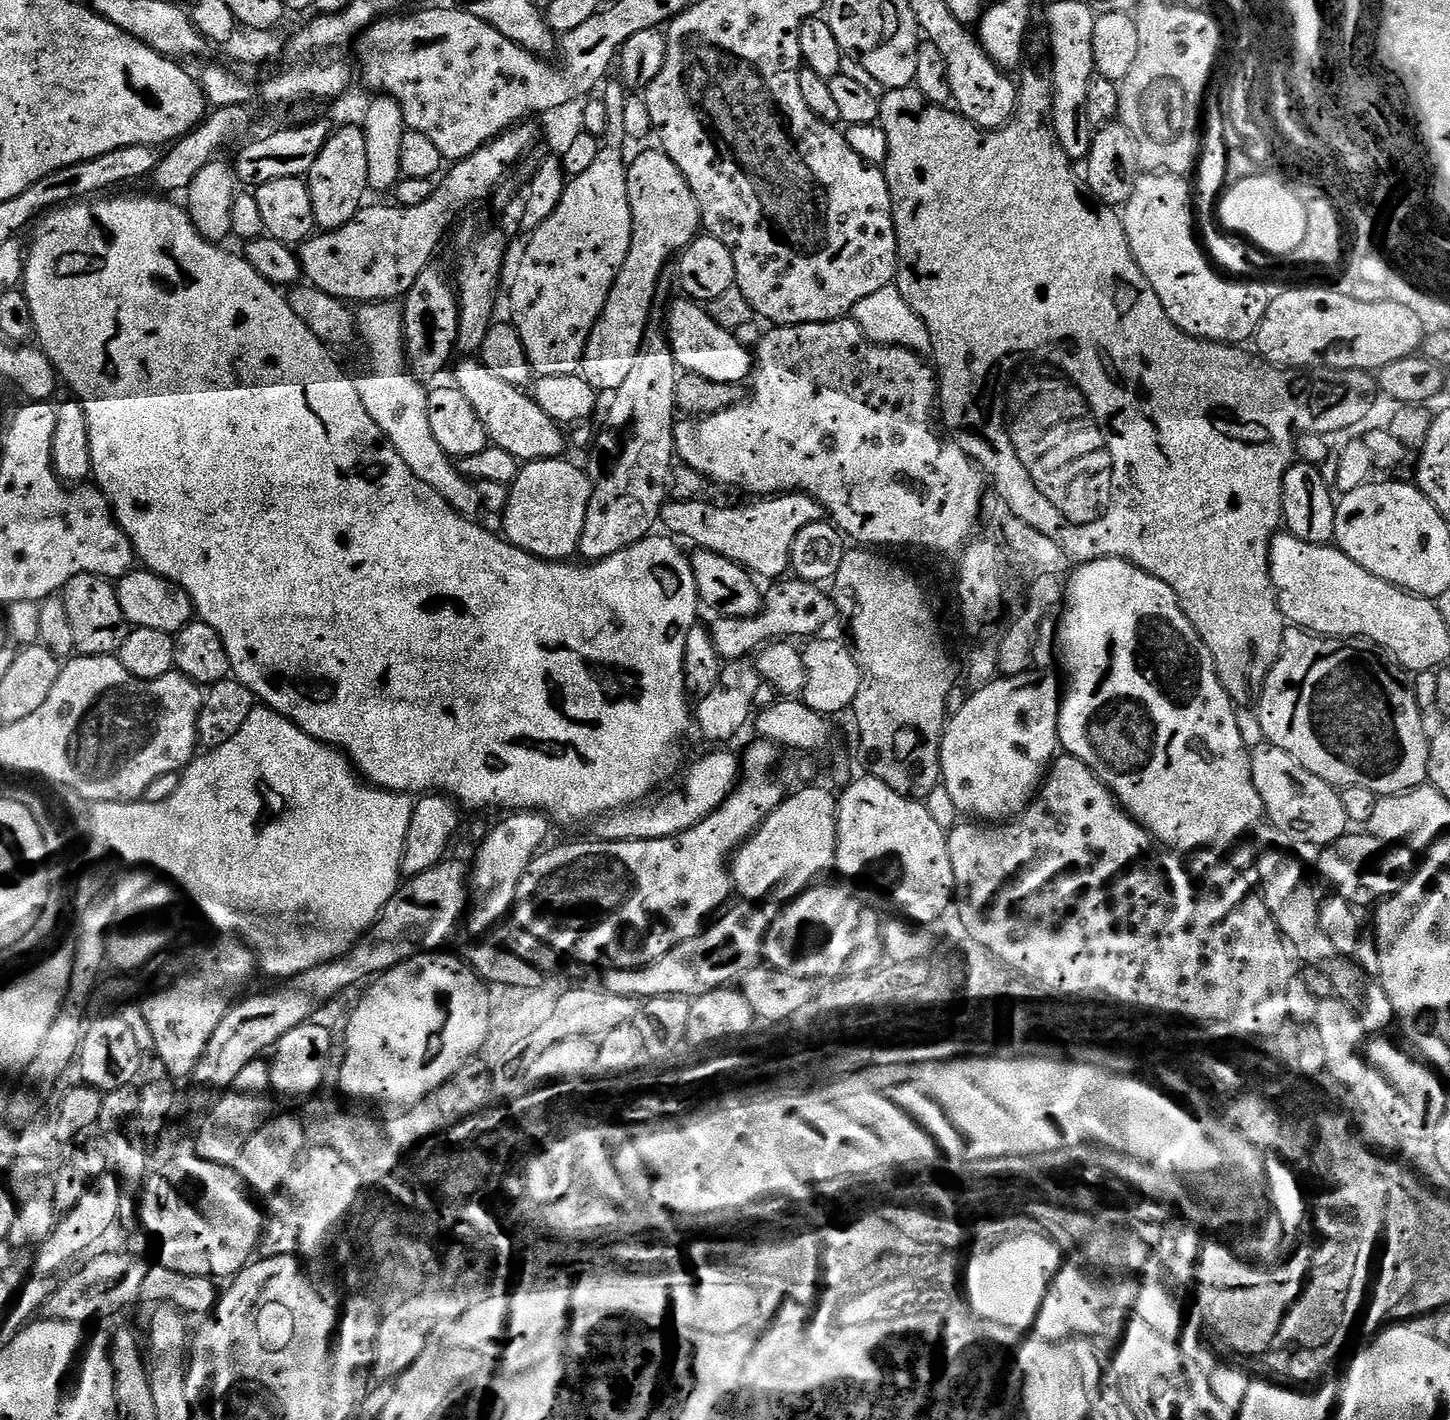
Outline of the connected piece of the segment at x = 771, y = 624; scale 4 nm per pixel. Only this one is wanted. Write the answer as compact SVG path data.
M784 578L771 586L773 588L769 592L763 593L762 607L759 612L752 616L716 618L716 621L710 624L712 641L721 661L731 662L751 657L757 650L773 642L796 638L792 636L815 637L823 633L820 631L834 620L832 597L821 585L795 578Z

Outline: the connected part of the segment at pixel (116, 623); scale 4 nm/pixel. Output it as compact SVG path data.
M78 574L62 590L66 606L66 618L74 630L74 646L81 656L110 656L119 653L122 642L126 642L130 625L122 614L118 602L117 585L111 580L94 574Z

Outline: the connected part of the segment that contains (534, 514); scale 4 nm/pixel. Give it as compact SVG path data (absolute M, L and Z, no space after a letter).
M566 459L527 461L521 467L518 478L514 478L514 482L506 492L508 501L502 513L502 519L504 519L503 539L516 548L529 552L531 556L539 556L541 560L564 562L575 557L582 538L582 526L586 522L586 506L592 493L590 477L583 467L575 468Z

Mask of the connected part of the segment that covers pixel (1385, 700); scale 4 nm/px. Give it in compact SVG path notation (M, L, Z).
M1289 627L1280 657L1258 693L1263 739L1278 746L1278 750L1286 750L1310 774L1337 790L1363 786L1379 798L1419 788L1428 779L1430 732L1424 729L1425 713L1418 706L1415 691L1400 681L1399 674L1389 657L1367 640L1317 636L1302 628Z

